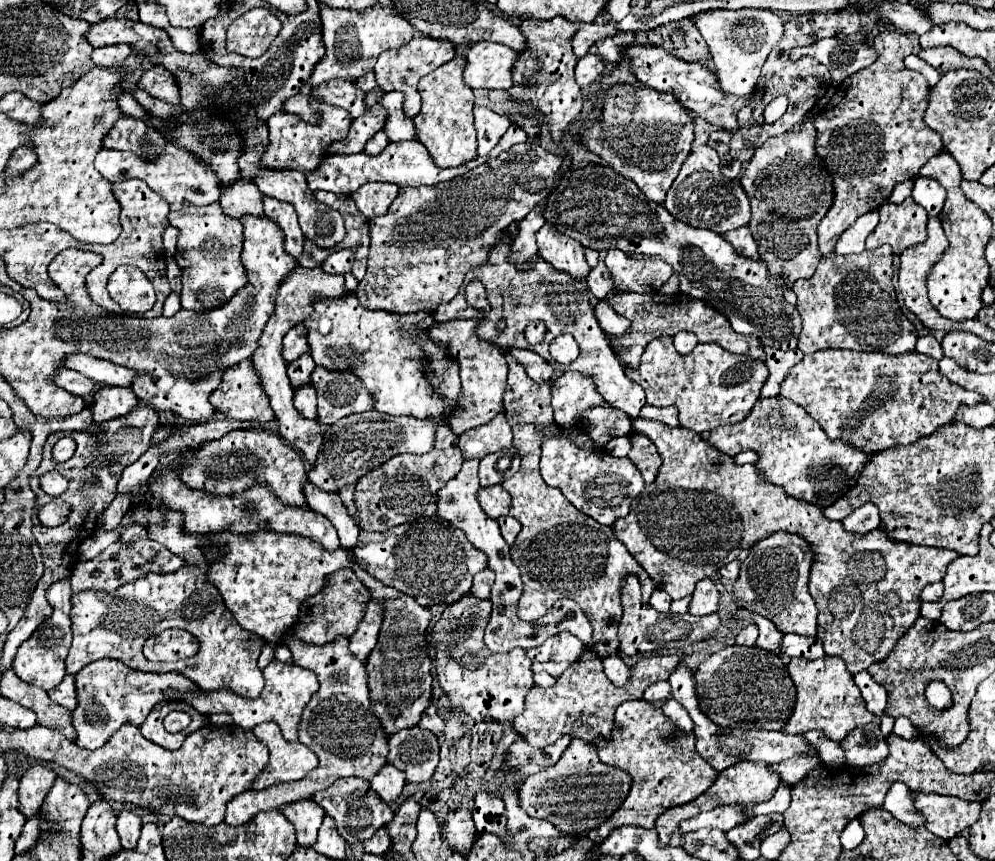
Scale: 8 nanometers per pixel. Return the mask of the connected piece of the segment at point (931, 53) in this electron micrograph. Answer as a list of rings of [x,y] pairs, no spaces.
[[[935,47],[935,49],[923,49],[919,53],[929,65],[933,65],[939,73],[945,73],[949,69],[961,69],[961,67],[971,67],[977,63],[979,57],[963,57],[959,51],[947,47]]]

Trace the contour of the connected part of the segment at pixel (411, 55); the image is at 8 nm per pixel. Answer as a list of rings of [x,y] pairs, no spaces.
[[[415,37],[399,49],[391,49],[391,51],[381,53],[373,71],[375,71],[377,83],[383,91],[401,91],[401,93],[405,93],[405,103],[403,103],[405,115],[415,117],[419,113],[419,107],[421,107],[421,95],[417,91],[419,79],[423,75],[435,71],[439,65],[451,61],[453,57],[455,57],[455,47],[449,41],[435,41],[431,37]]]

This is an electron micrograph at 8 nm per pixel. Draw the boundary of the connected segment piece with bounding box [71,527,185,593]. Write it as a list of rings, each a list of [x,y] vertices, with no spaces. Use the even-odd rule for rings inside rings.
[[[129,527],[121,533],[121,539],[117,543],[113,543],[111,547],[107,547],[101,555],[97,555],[91,561],[83,561],[75,567],[73,579],[71,579],[71,589],[73,589],[73,593],[87,591],[87,589],[113,593],[121,585],[131,583],[139,577],[145,577],[147,573],[175,573],[183,565],[185,565],[183,559],[179,559],[177,555],[167,551],[167,547],[151,541],[145,535],[145,527]]]

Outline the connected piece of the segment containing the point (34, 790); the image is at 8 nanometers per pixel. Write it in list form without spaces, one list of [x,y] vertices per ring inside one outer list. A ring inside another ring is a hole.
[[[35,761],[23,773],[19,785],[19,809],[25,813],[25,817],[33,817],[35,813],[39,813],[43,797],[53,785],[53,779],[55,779],[55,771],[47,767],[47,763],[43,761]]]

